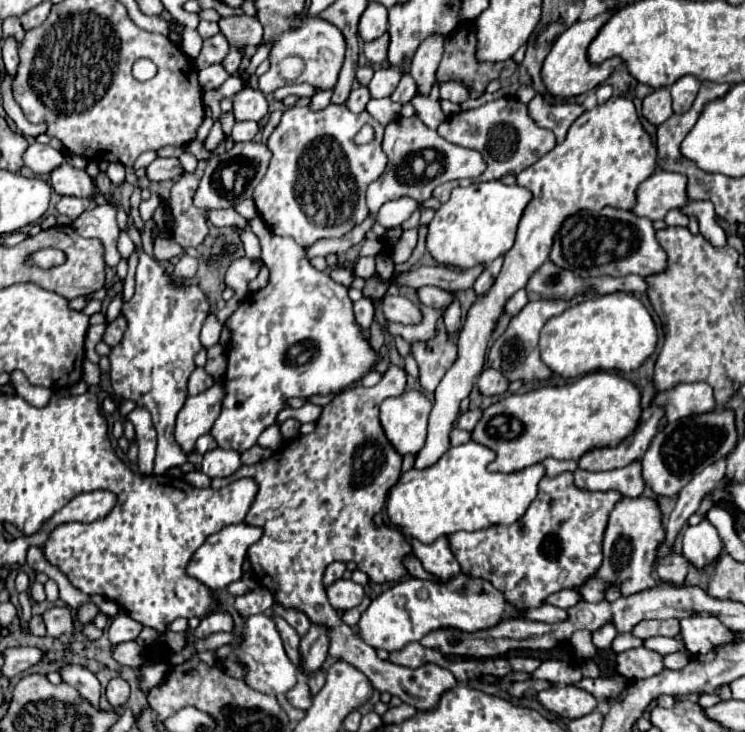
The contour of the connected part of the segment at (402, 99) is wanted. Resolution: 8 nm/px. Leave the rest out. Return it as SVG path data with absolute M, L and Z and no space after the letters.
M406 73L406 75L402 77L400 85L396 87L396 91L390 95L390 99L392 99L392 101L398 101L398 103L408 103L414 95L418 95L416 83L414 83L414 79Z

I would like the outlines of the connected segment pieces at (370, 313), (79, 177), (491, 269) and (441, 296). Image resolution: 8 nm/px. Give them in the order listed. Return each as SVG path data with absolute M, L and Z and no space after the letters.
M362 297L360 301L356 301L354 303L354 315L356 315L356 321L362 327L364 335L368 337L368 327L370 327L372 317L374 317L374 305L372 305L372 301L366 299L366 297Z
M62 163L56 171L52 171L52 187L60 195L88 199L94 193L96 183L94 183L94 177L90 177L84 169L74 169Z
M500 255L500 257L496 257L492 263L488 263L488 265L484 267L484 271L480 273L480 277L478 277L478 279L476 279L476 283L474 283L474 289L476 289L476 293L478 293L478 295L486 293L486 291L488 291L488 287L494 283L496 275L500 273L502 261L504 261L504 257Z
M420 287L418 289L418 299L420 299L422 305L444 309L452 301L452 295L444 289L438 289L438 287Z

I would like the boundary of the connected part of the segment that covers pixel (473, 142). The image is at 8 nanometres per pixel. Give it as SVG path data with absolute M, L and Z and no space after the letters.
M500 97L480 105L478 109L460 111L450 115L444 123L440 123L438 133L460 147L468 147L480 151L484 155L486 171L476 181L492 181L502 179L504 175L518 175L526 167L534 165L540 157L554 149L556 137L552 131L538 127L526 111L526 105L520 103L516 97Z

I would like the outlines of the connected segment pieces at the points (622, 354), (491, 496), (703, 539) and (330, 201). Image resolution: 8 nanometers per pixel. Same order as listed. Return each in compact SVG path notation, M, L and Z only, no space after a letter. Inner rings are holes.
M610 293L584 301L546 321L540 333L542 361L570 379L590 371L634 371L658 345L658 329L648 309L630 293Z
M468 441L464 445L450 447L440 457L440 461L428 469L406 471L390 491L390 499L388 499L390 521L400 525L404 535L416 537L422 543L434 543L438 537L452 535L456 531L478 531L492 525L516 523L538 495L538 483L546 475L544 465L536 463L532 467L522 469L520 473L492 473L488 471L488 463L492 463L492 459L496 459L496 455L492 455L488 447L480 447L480 443L476 441Z
M704 519L696 527L688 527L684 533L684 557L698 571L708 571L716 563L722 551L722 541L716 529Z
M328 105L324 111L310 111L308 107L290 107L284 111L280 123L268 137L268 147L274 153L268 173L262 183L254 191L254 203L260 219L266 227L280 237L292 237L302 247L310 247L312 243L328 237L342 237L352 227L360 225L368 217L366 207L366 187L378 179L386 169L386 155L382 153L382 135L384 127L374 121L366 111L352 113L346 105ZM364 127L374 127L374 141L368 145L356 145L354 137Z

